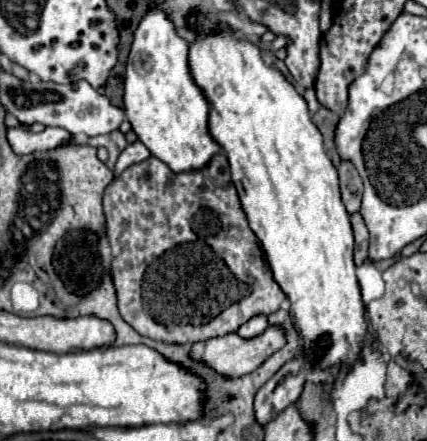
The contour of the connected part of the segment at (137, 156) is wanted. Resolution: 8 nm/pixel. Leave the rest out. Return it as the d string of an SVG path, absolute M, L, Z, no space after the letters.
M135 142L135 144L129 144L117 158L117 164L115 164L115 176L119 176L127 166L131 164L137 164L137 162L143 162L151 156L151 152L147 150L147 146L143 146L141 142Z

